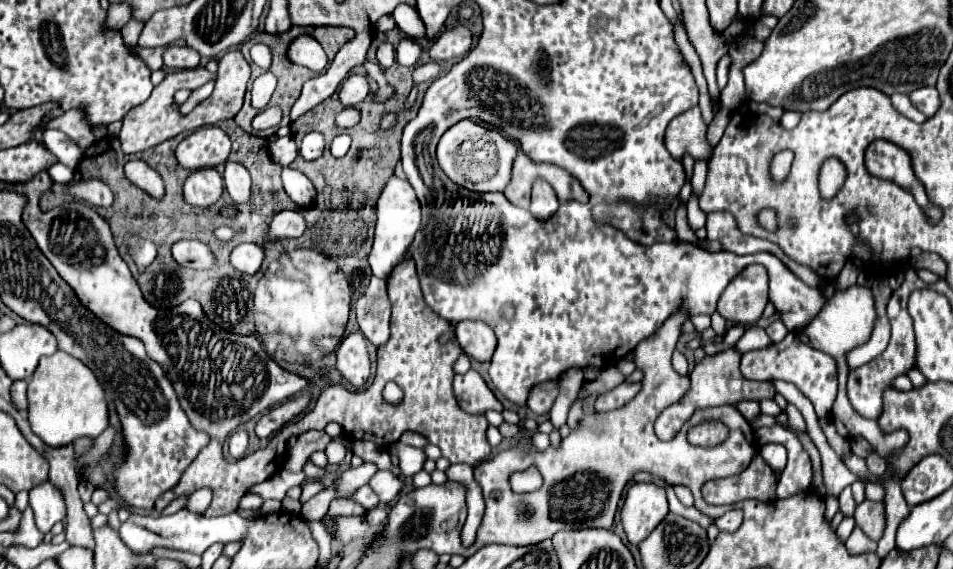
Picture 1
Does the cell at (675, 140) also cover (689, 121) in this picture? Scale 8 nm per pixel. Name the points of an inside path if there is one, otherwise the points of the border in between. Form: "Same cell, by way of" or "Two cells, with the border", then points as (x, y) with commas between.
Same cell, by way of (679, 128)

